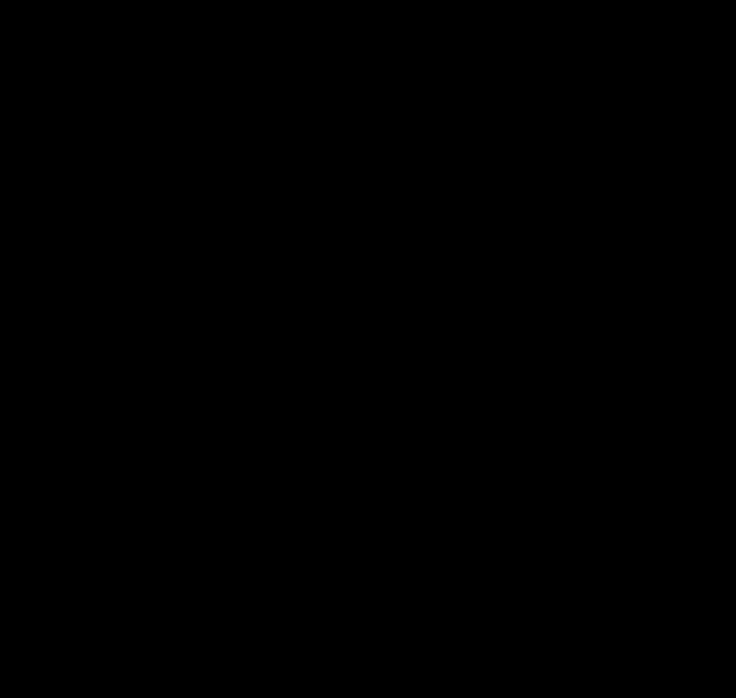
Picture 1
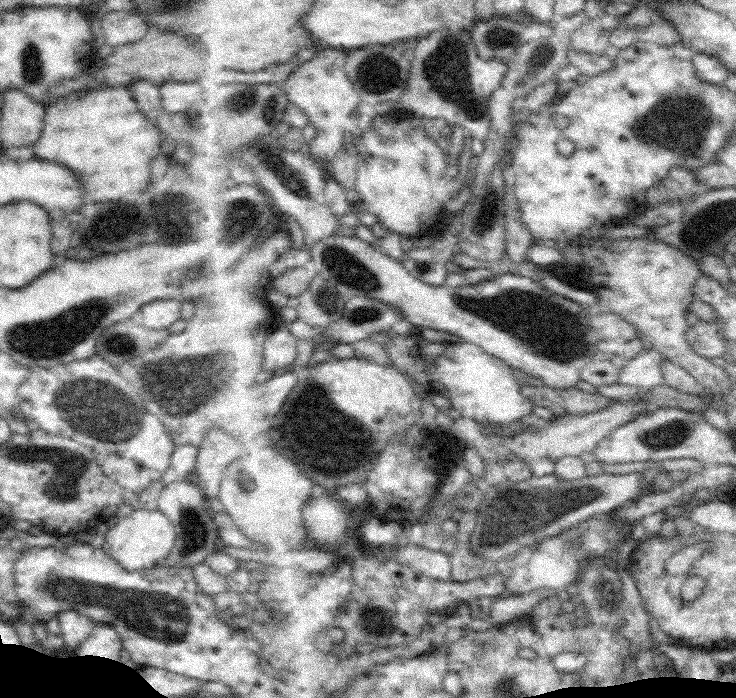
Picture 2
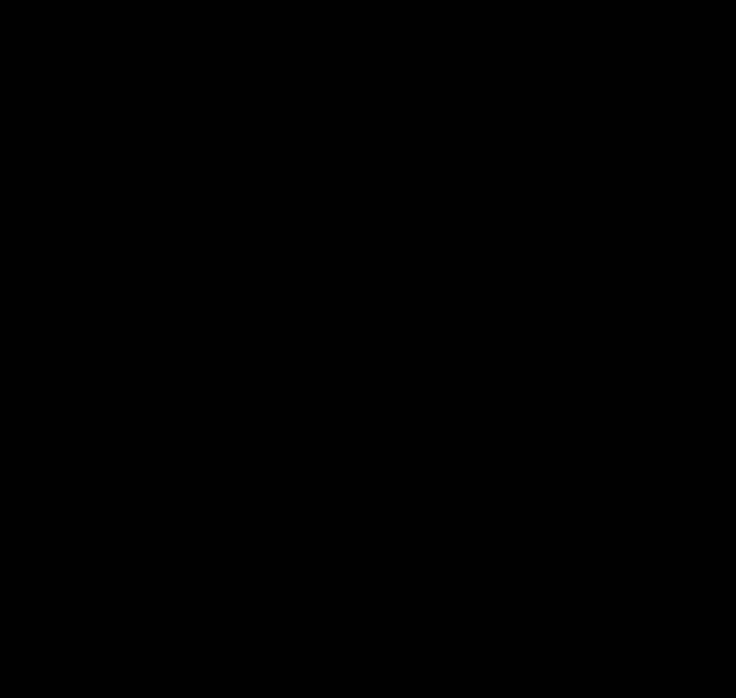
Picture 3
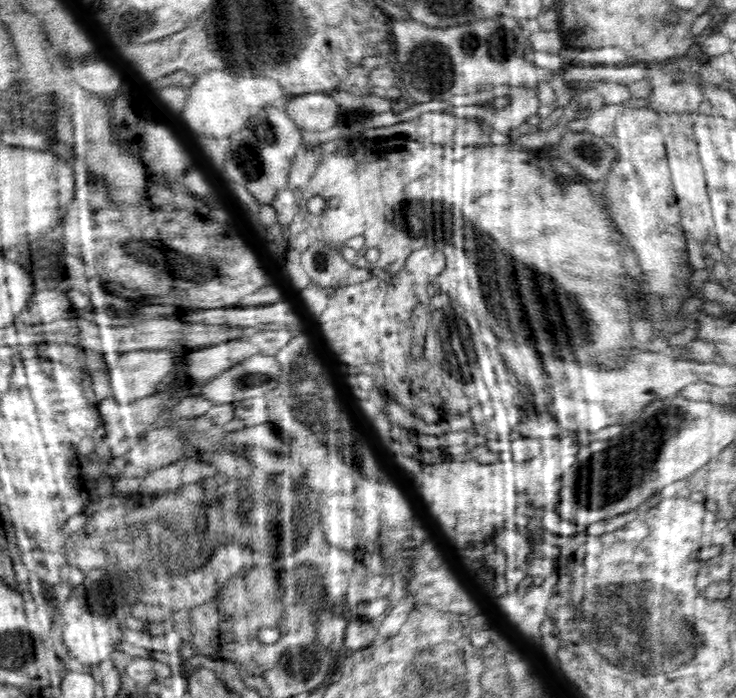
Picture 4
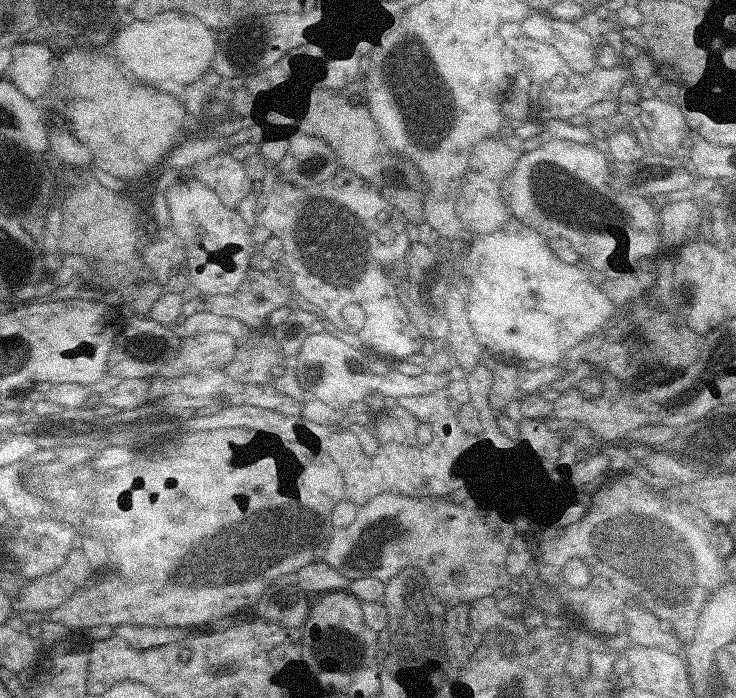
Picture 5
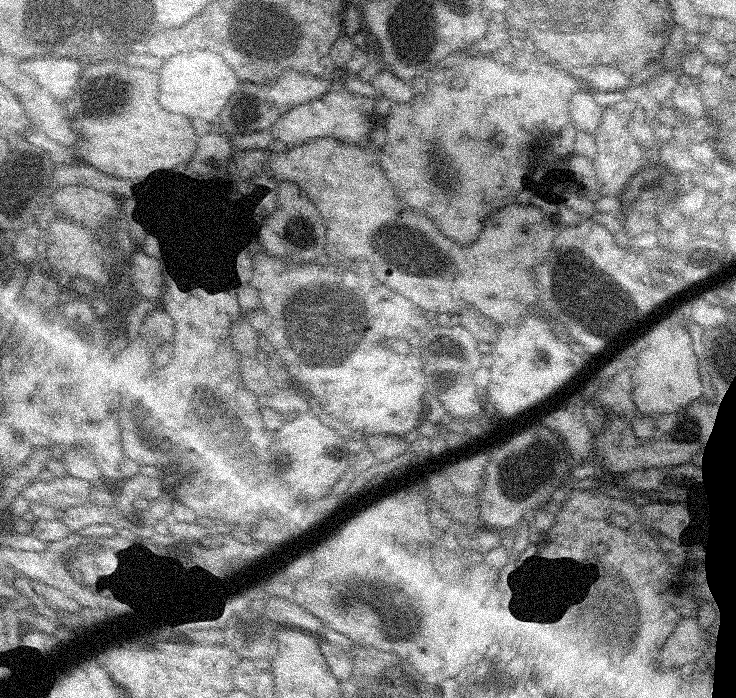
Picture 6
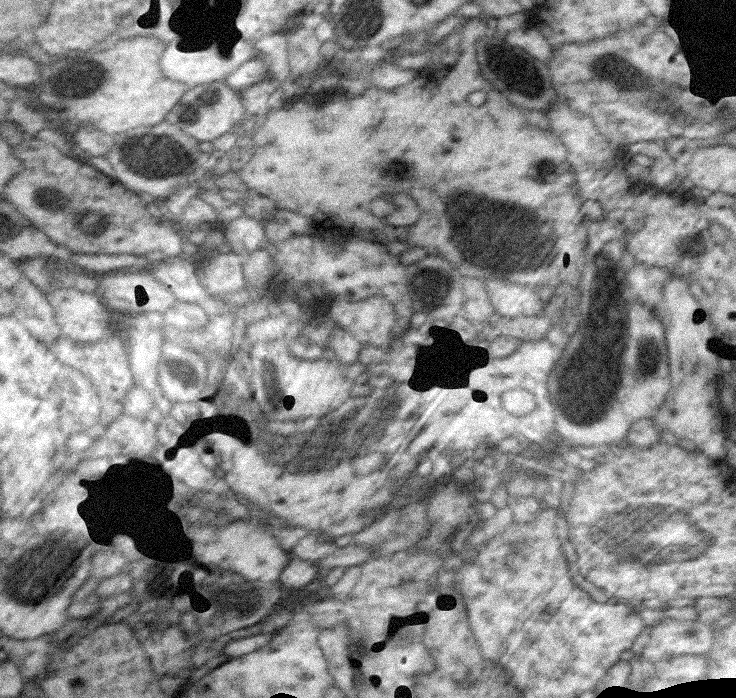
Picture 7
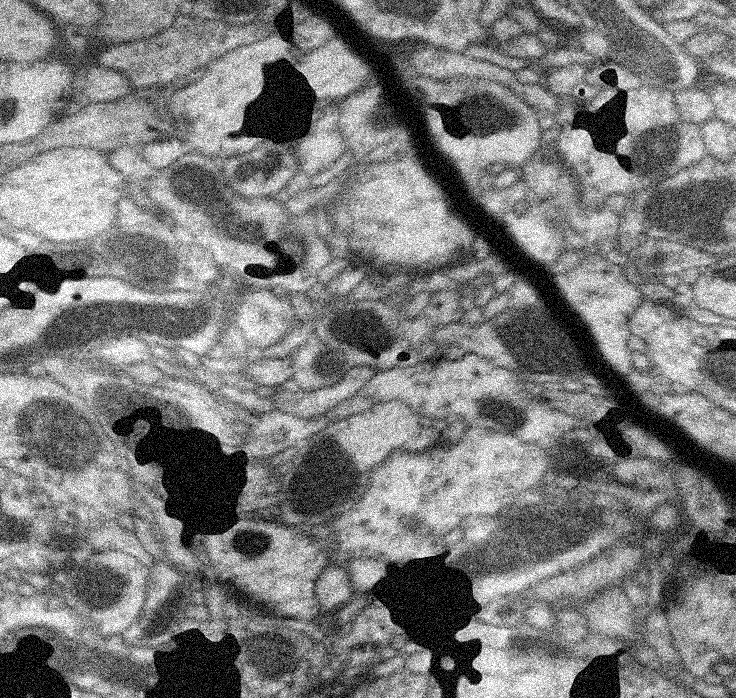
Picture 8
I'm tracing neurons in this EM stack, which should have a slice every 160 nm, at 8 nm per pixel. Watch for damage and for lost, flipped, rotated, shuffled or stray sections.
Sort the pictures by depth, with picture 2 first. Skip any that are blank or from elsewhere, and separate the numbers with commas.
2, 8, 7, 4, 6, 5

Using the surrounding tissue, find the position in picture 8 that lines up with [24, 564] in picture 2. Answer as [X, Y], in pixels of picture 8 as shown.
[9, 625]

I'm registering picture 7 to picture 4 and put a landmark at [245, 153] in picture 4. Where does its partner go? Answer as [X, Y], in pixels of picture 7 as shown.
[191, 100]

